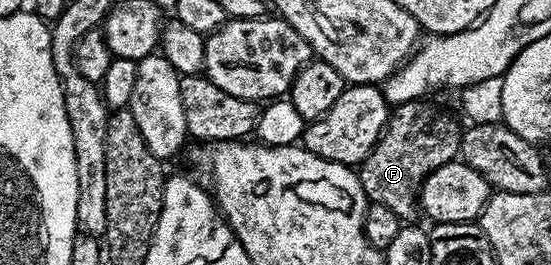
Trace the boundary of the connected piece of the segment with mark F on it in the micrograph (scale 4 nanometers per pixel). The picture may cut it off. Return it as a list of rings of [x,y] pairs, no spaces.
[[[414,101],[411,103],[398,103],[392,108],[389,123],[385,131],[371,149],[371,153],[359,165],[361,184],[365,190],[365,198],[369,203],[387,205],[391,213],[395,213],[403,221],[409,221],[413,214],[419,211],[419,196],[421,194],[421,183],[435,169],[454,162],[461,150],[462,124],[457,124],[445,111],[425,103],[429,101]]]

